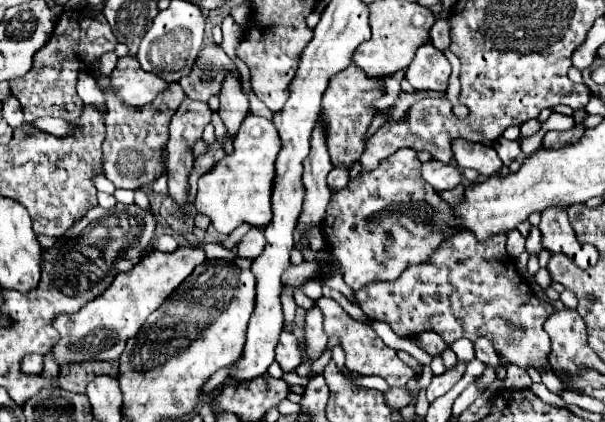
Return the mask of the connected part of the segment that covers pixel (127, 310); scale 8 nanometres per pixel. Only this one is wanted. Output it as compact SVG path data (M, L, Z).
M181 245L173 253L149 251L133 269L123 271L113 283L73 315L61 315L55 323L61 339L53 347L57 363L79 363L85 359L119 359L127 339L137 335L147 315L153 313L201 263L201 247Z

